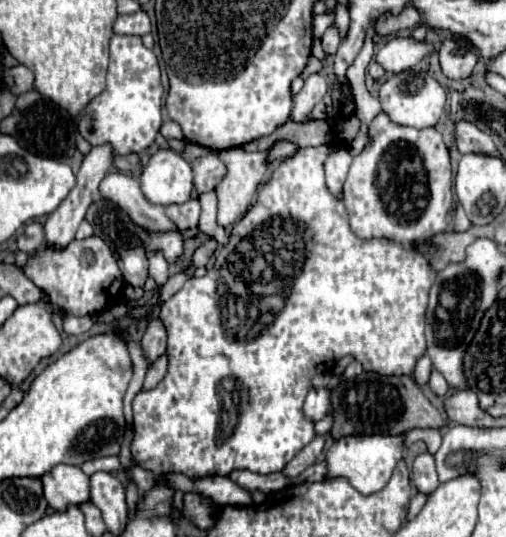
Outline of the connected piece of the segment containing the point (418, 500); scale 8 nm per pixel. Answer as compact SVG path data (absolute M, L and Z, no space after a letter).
M415 493L415 495L413 495L413 499L411 499L411 505L409 505L409 515L407 515L407 521L415 519L415 515L417 515L417 513L421 511L421 507L425 505L427 497L429 497L429 495L423 495L423 493Z

